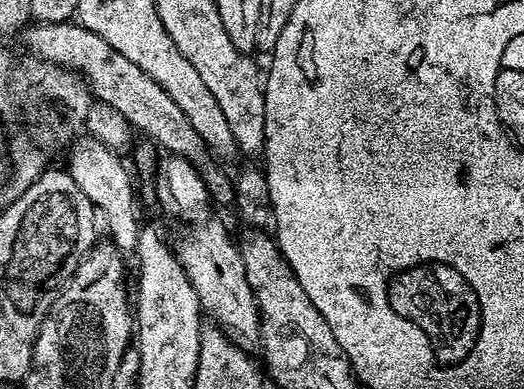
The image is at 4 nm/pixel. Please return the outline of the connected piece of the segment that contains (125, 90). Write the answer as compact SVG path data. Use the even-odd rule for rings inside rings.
M74 20L60 24L39 22L31 25L25 34L27 48L32 53L39 54L43 63L81 74L89 85L91 95L97 101L116 108L116 112L120 112L120 116L124 116L124 120L128 120L135 131L143 130L145 137L163 151L170 150L166 152L179 158L187 158L206 182L207 191L212 195L213 201L214 198L218 202L229 204L235 201L236 186L231 175L229 178L221 170L223 167L204 144L200 132L196 132L188 116L180 112L180 104L176 104L176 100L172 100L172 96L168 96L168 92L164 92L164 88L160 88L160 84L152 80L152 76L136 68L132 60L120 56L120 52L116 52L112 44L108 44L108 40L100 40L96 32L88 32L88 28Z

